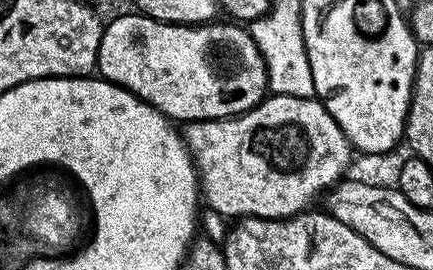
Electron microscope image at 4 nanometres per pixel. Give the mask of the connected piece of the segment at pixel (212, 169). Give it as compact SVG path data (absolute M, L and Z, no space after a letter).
M269 95L252 110L223 120L192 120L181 129L186 149L194 157L200 177L200 196L214 212L222 216L245 218L259 216L265 220L286 219L307 211L316 196L323 195L343 179L352 162L352 145L328 114L321 101L310 97Z

